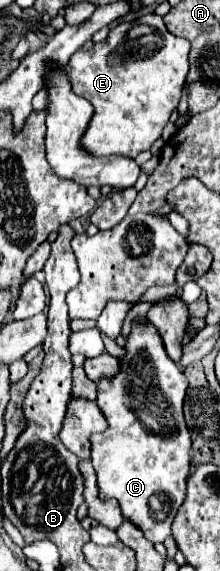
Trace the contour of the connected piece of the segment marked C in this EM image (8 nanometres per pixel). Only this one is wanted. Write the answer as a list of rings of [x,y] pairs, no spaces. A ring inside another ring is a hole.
[[[151,323],[133,327],[127,337],[127,355],[121,357],[121,373],[111,381],[99,381],[97,405],[107,417],[107,431],[91,437],[91,463],[97,473],[97,487],[103,499],[117,499],[123,517],[131,519],[151,543],[163,543],[171,535],[171,523],[177,509],[185,501],[187,475],[191,471],[191,435],[183,419],[183,399],[187,379],[183,369],[171,361],[163,349],[163,341]],[[141,419],[153,419],[157,429],[149,429]]]

